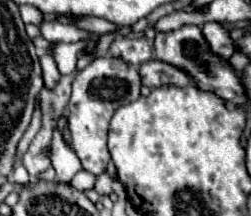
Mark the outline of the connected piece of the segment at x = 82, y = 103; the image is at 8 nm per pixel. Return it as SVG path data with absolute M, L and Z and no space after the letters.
M109 53L105 57L93 59L81 73L77 73L73 81L71 101L67 105L67 119L71 133L71 149L81 159L85 171L95 175L101 175L105 171L109 163L107 125L117 107L139 99L139 89L141 89L141 79L137 67L133 67L123 59L111 57Z

